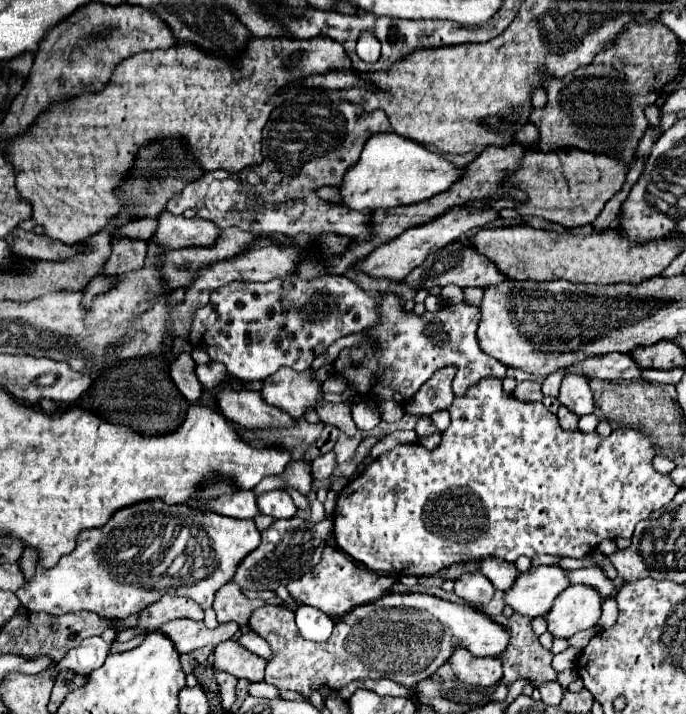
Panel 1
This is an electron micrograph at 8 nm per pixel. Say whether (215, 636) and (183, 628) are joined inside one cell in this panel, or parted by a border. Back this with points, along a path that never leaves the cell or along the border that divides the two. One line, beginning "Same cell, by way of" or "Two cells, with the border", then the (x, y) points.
Same cell, by way of (190, 639)

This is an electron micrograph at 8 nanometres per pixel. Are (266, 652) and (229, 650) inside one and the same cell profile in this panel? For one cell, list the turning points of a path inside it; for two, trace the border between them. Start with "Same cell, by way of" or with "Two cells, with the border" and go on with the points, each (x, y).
Two cells, with the border (237, 641), (240, 645), (245, 646), (248, 651), (259, 655), (267, 662)

